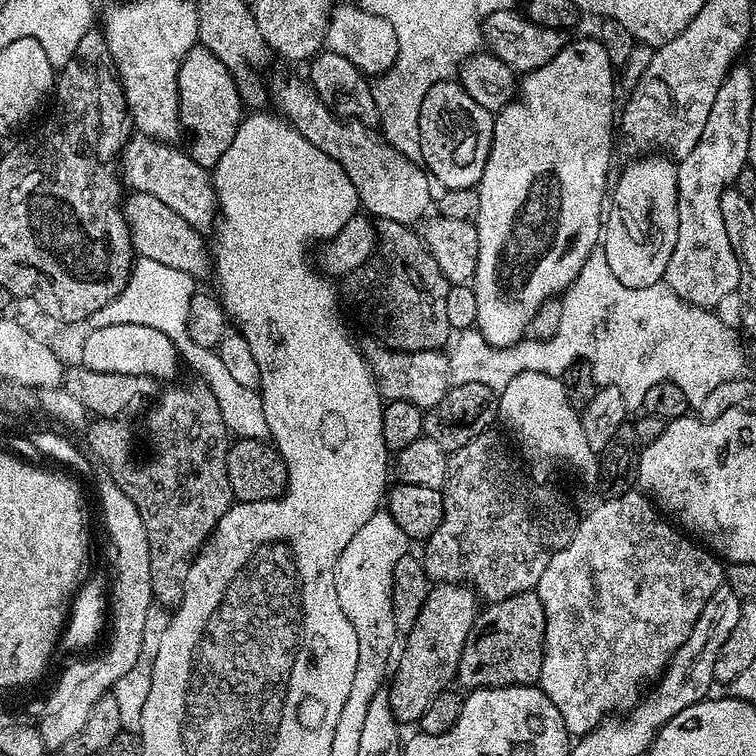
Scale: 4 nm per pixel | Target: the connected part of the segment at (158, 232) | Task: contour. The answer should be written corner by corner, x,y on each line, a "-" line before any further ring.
132,192
123,201
124,220
128,224
128,233
132,239
132,251
137,257
154,262
162,262
162,266
174,266
194,278
209,275
210,248
205,237
182,214
174,214
166,202
154,198
154,194

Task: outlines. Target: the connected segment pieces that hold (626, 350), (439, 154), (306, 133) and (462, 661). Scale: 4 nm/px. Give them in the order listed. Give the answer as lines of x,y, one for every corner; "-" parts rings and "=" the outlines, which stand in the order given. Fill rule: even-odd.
603,247
590,250
590,258
586,258
578,278
574,278
574,282
562,294
561,304
561,326
549,340
525,338
509,348
495,348
475,328
455,333
446,352
452,383
482,382
482,386
490,386
490,390
499,394
510,378
518,378
518,374
523,372
563,377
571,364
583,362
592,365
597,385
612,384
622,393
629,410
643,409
650,386
663,380
680,387
682,394
686,394
689,409
698,410
719,384
745,378
749,373
746,352
737,336
739,333
726,326
715,311
695,308
687,300
680,300
678,294
674,294
674,290
663,282
649,288
622,286
622,282
614,278
610,262
606,262
=
455,79
443,80
434,86
430,86
430,91
426,93
426,98
422,98
422,110
418,114
418,130
420,131
420,141
422,142
422,164
430,173
431,179
437,180
445,188
476,188
482,178
482,170
486,170
486,158
490,154
492,145
492,135
494,134
494,116
486,110
486,106
478,106
470,94
=
288,76
278,81
276,104
287,123
300,132
306,142
318,146
322,154
334,158
334,162
346,170
346,178
354,182
355,199
369,217
412,226
417,223
415,220
423,221
429,215
434,204
430,198
429,175
420,164
410,162
410,158
394,150
379,131
359,120
345,120
331,112
304,78
=
535,591
514,594
502,602
481,607
466,638
466,646
462,646
455,683
469,690
535,685
542,674
545,630
546,614

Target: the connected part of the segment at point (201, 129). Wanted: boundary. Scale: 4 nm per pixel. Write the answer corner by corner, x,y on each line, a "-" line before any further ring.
197,44
187,52
179,67
178,88
180,125
192,134
188,145
189,156
203,168
211,170
230,148
244,117
244,103
236,80
216,55
204,45

